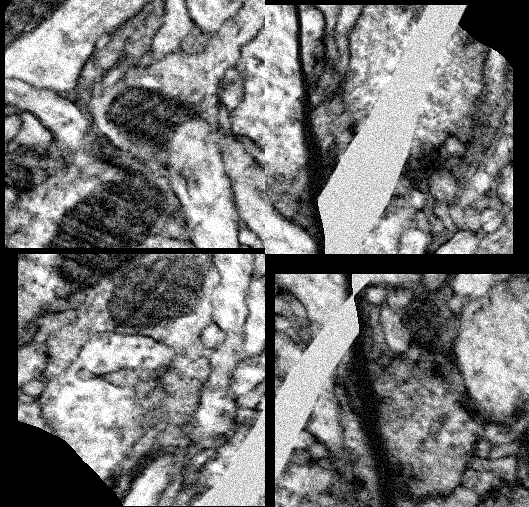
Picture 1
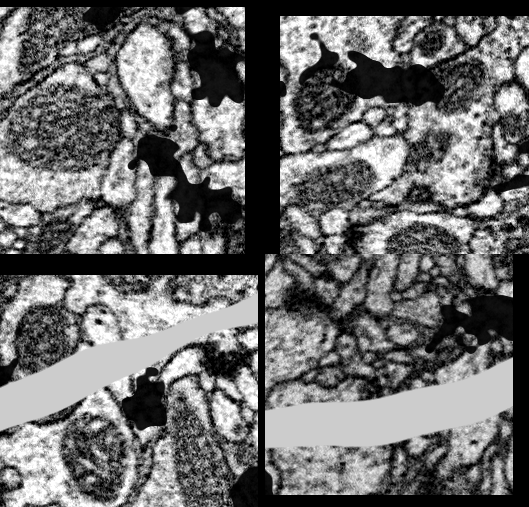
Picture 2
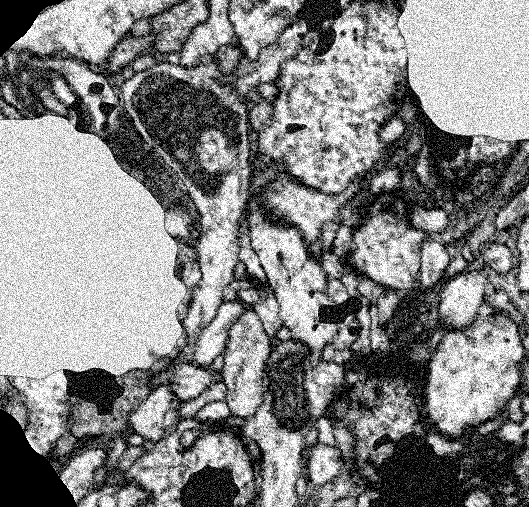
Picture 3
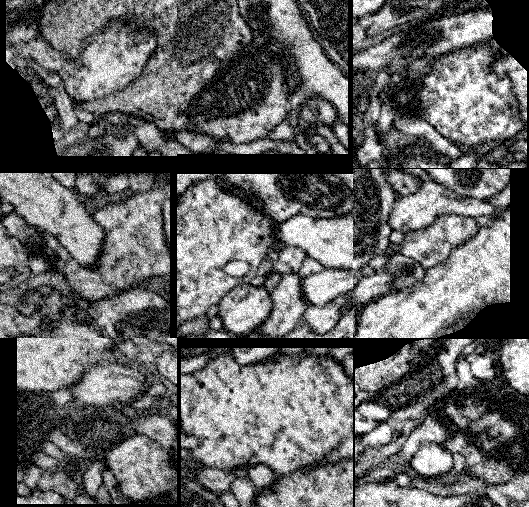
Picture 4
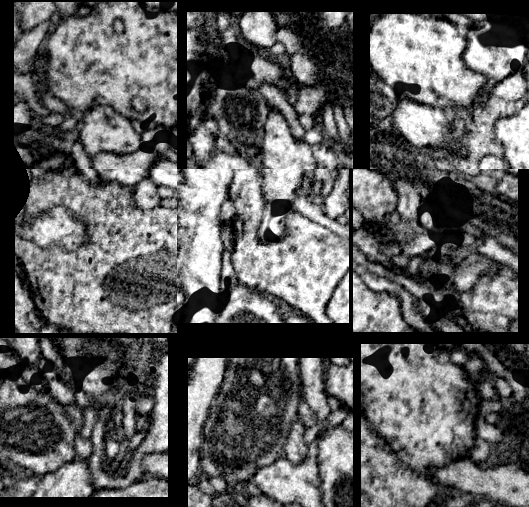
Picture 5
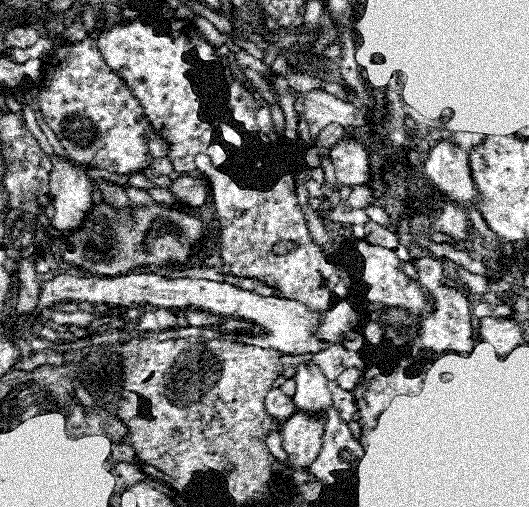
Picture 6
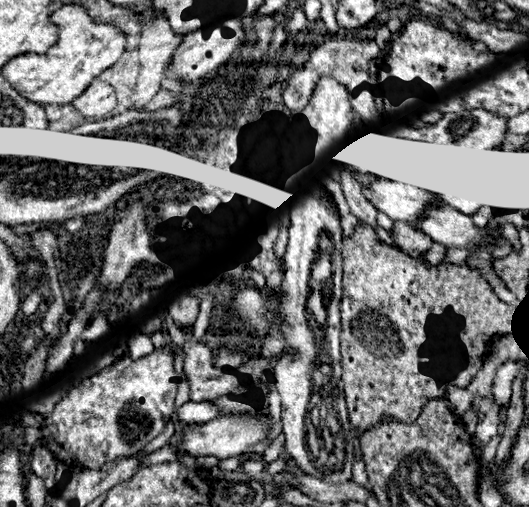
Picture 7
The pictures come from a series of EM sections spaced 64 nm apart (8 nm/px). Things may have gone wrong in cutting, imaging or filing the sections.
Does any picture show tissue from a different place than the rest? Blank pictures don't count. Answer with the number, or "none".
2

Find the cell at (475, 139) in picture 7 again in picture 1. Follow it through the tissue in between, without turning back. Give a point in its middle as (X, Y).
(166, 114)

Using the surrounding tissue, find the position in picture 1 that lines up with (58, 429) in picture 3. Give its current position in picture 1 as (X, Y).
(112, 456)

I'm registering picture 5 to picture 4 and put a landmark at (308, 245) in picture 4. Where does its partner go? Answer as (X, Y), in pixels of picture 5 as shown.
(199, 156)

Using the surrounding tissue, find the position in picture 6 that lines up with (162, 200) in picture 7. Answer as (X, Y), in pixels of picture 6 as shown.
(345, 141)

